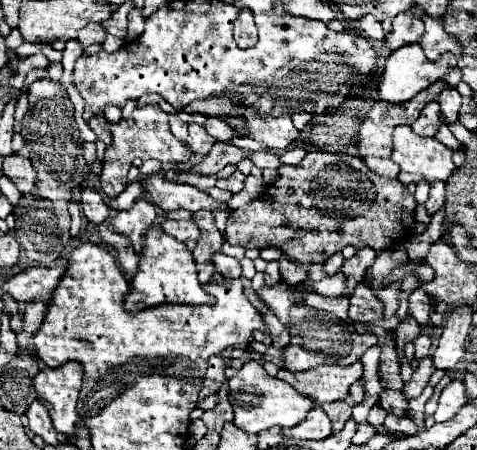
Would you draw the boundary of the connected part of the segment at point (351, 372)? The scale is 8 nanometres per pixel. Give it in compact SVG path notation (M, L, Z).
M361 362L351 366L319 366L307 372L279 370L279 380L289 382L299 394L315 400L317 406L325 402L343 400L349 394L349 386L361 378Z

